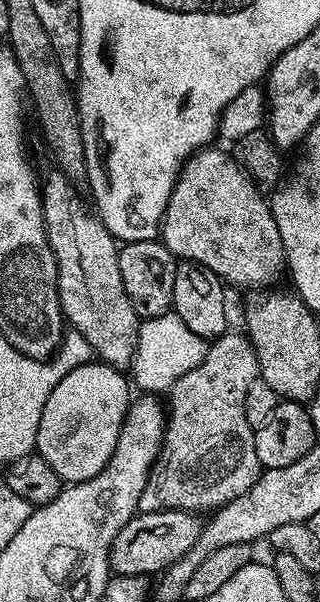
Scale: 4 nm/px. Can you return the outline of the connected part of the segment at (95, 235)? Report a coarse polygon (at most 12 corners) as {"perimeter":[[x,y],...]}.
{"perimeter":[[64,174],[42,182],[64,321],[124,372],[142,319],[117,239]]}

